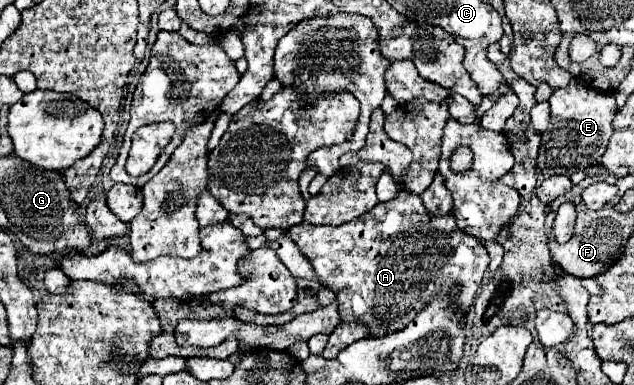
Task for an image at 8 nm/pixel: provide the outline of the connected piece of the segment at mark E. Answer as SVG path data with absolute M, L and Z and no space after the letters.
M572 80L566 88L552 92L550 110L552 118L548 130L542 134L538 170L544 172L544 176L572 176L574 172L586 170L590 164L600 162L612 136L612 120L618 110L614 94L604 94L596 88L590 88L588 84L582 84L582 80Z

